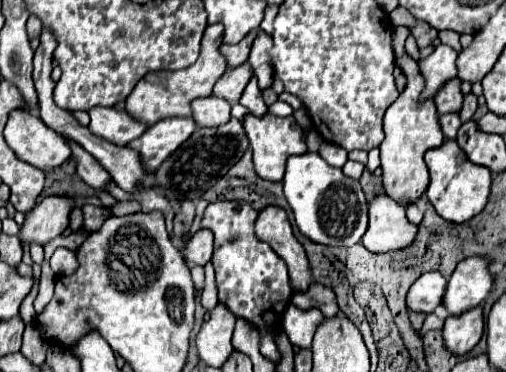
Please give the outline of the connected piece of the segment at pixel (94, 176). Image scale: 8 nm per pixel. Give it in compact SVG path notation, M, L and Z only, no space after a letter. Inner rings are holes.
M65 138L71 146L71 158L75 160L77 164L77 174L93 188L99 188L99 190L105 190L105 184L109 180L109 174L107 170L91 156L87 154L87 150L83 150L77 142L71 142L71 138Z

